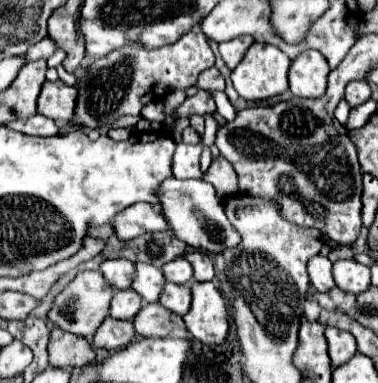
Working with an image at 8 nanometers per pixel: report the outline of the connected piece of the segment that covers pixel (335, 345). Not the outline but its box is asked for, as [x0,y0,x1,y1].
[325,327,357,367]

